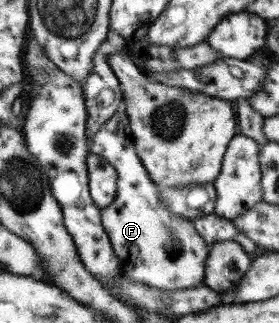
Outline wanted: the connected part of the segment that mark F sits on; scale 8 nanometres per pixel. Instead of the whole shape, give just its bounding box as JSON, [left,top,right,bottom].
[89,109,209,291]

